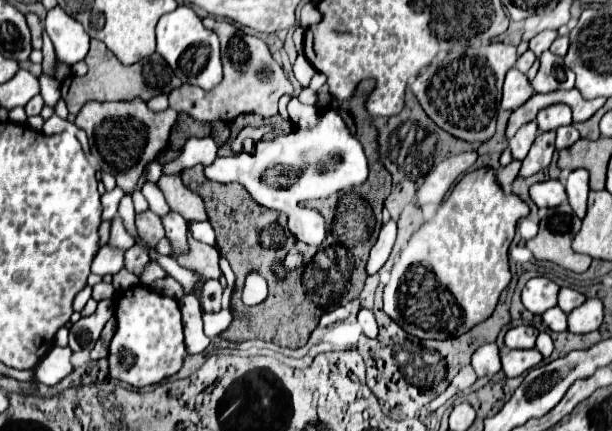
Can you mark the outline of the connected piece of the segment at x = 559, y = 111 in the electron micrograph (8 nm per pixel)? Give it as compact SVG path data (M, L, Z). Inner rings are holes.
M549 106L545 110L539 112L537 116L537 126L541 132L551 132L551 130L557 130L559 126L567 126L571 124L571 108L569 106Z

